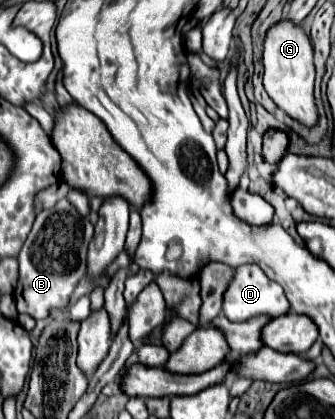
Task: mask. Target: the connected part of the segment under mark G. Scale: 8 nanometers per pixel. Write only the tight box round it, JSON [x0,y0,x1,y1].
[264,21,318,127]

